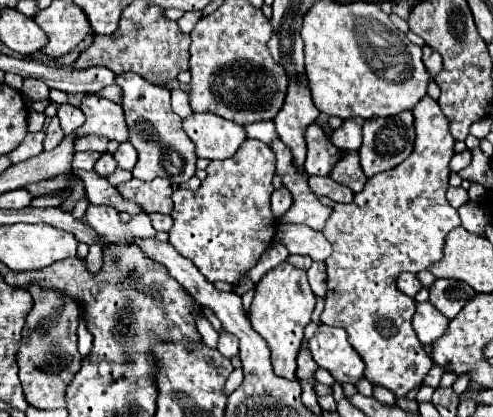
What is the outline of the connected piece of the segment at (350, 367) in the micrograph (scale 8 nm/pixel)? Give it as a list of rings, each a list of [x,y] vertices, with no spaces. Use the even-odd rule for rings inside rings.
[[[318,327],[308,349],[316,365],[328,369],[338,383],[356,385],[364,377],[364,363],[340,327]]]

